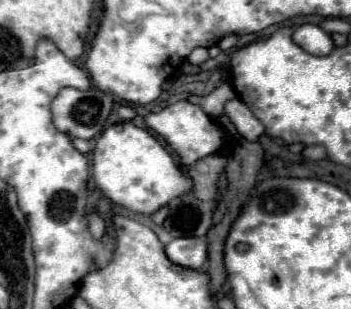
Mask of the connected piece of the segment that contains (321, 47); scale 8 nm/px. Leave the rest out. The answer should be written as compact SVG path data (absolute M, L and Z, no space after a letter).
M311 23L301 25L293 33L293 41L311 55L329 55L329 51L333 51L333 47L335 47L331 33L323 31L319 25L311 25Z

